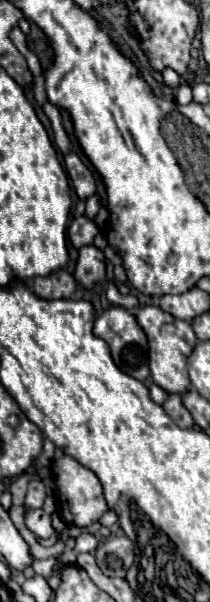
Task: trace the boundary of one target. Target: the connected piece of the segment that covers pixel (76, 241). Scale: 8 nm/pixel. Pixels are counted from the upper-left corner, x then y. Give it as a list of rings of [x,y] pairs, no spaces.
[[[76,216],[68,228],[68,238],[74,244],[74,248],[92,244],[96,234],[98,234],[98,224],[86,216]]]

